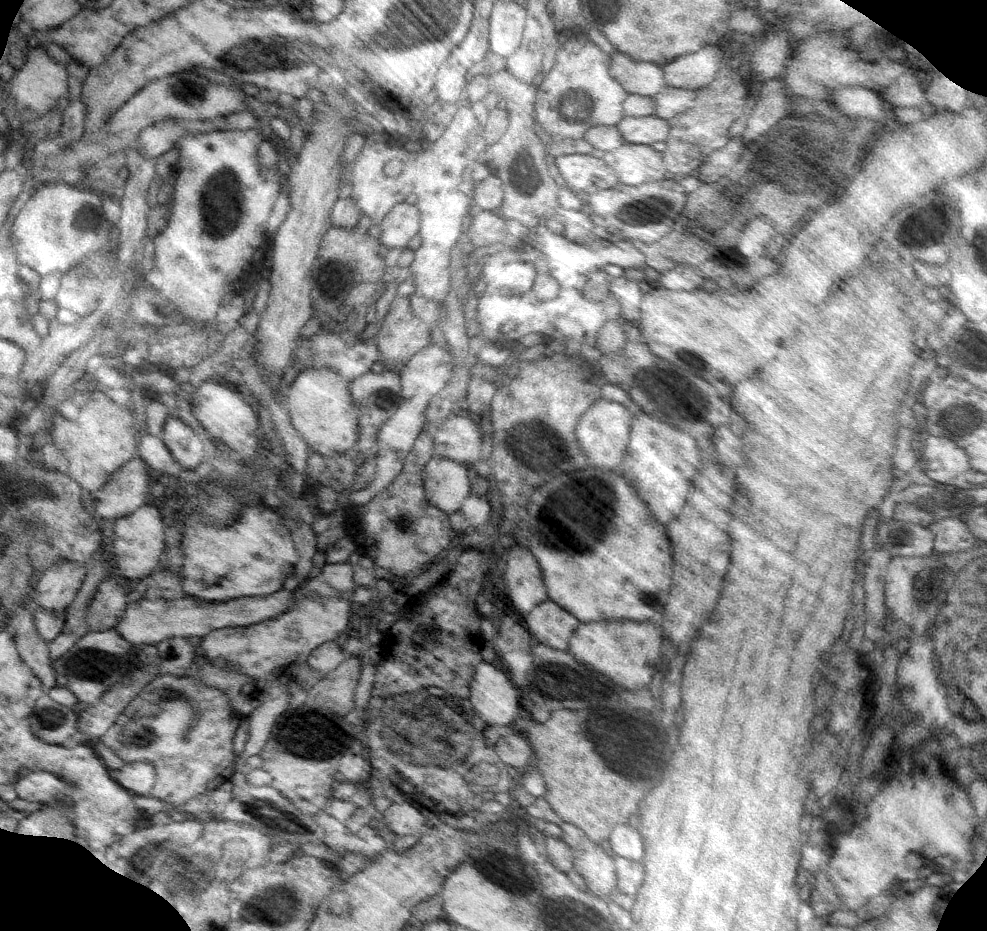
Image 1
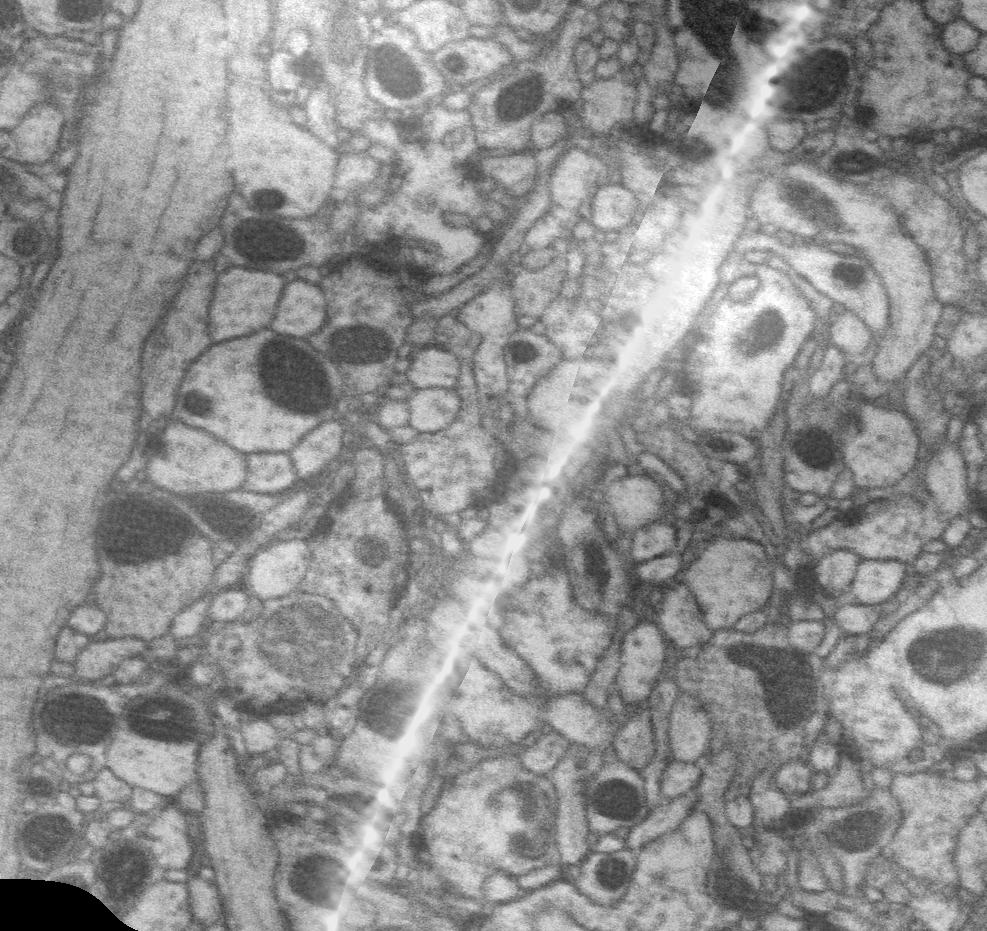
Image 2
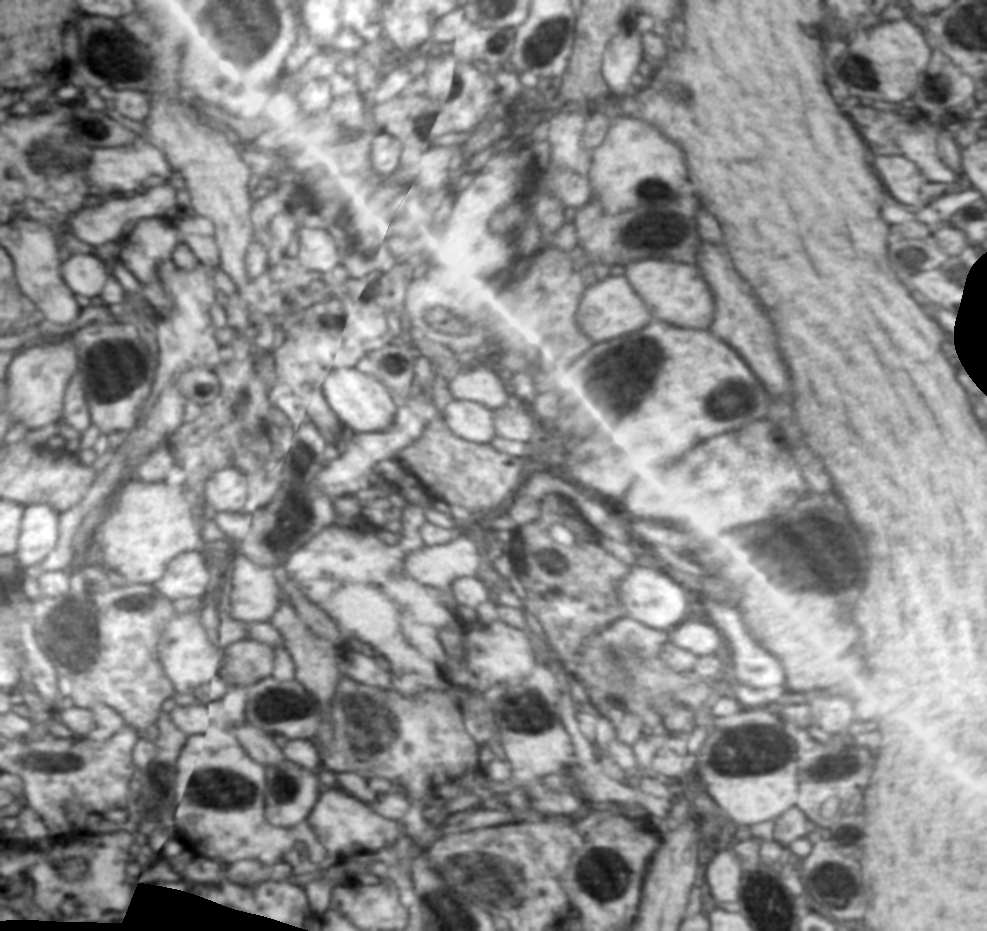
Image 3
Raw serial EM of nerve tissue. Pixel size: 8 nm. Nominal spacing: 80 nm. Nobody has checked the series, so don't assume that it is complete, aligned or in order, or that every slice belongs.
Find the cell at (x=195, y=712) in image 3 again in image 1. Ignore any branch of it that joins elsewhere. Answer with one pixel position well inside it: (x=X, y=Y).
(x=50, y=622)

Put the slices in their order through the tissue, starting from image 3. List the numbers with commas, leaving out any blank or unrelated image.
3, 2, 1

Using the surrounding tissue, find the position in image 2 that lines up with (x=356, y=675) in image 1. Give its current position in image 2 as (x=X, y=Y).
(x=404, y=628)

